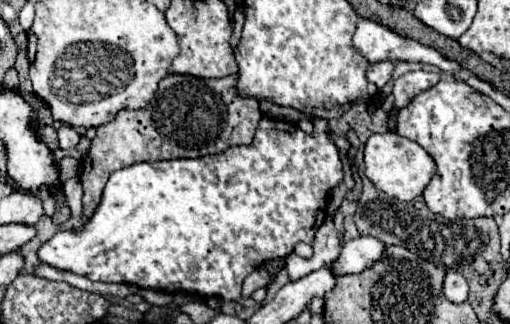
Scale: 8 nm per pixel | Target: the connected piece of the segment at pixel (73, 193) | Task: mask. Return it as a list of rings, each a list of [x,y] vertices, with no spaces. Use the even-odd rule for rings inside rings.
[[[68,179],[64,183],[64,193],[66,193],[66,199],[68,199],[68,205],[72,209],[72,215],[76,219],[80,219],[82,223],[88,221],[88,217],[82,213],[82,183],[78,179]]]

